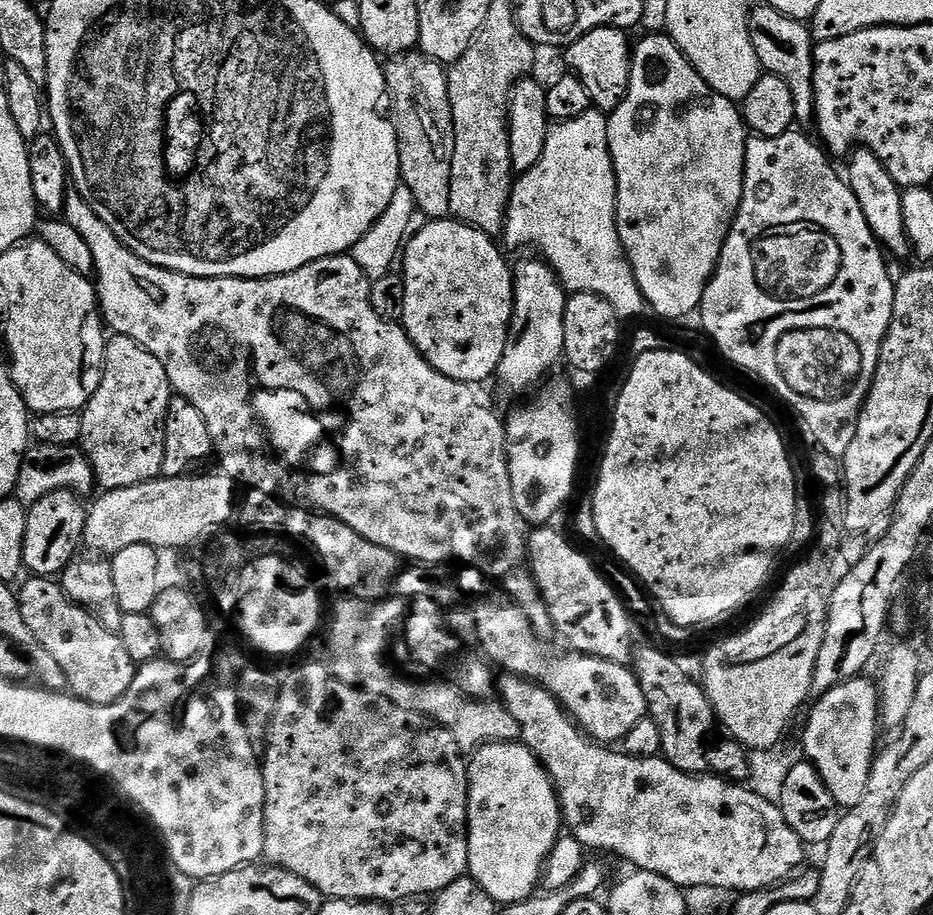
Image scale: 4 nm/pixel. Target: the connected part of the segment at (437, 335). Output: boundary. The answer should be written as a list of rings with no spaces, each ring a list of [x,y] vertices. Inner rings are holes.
[[[445,218],[442,220],[432,220],[423,229],[407,241],[405,247],[405,270],[404,289],[406,298],[404,299],[404,319],[402,327],[408,331],[408,336],[414,342],[414,346],[446,378],[460,380],[464,384],[480,386],[483,380],[493,379],[496,376],[496,367],[500,365],[500,359],[504,353],[504,347],[508,341],[508,328],[512,324],[512,311],[514,310],[514,268],[510,263],[504,261],[504,256],[500,253],[501,245],[497,243],[491,235],[484,233],[480,229],[472,228],[471,225],[461,223],[455,218]]]

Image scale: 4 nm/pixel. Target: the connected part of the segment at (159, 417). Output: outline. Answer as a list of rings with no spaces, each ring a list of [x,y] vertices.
[[[113,335],[107,341],[104,377],[80,416],[82,451],[92,463],[92,475],[101,489],[138,486],[161,475],[164,423],[173,395],[162,362],[137,340]]]

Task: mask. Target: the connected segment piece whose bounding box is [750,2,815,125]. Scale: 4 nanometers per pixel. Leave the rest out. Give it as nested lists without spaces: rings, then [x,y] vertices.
[[[760,2],[751,9],[750,31],[754,54],[758,58],[761,69],[767,75],[782,78],[782,82],[786,82],[786,86],[790,86],[790,94],[794,98],[796,107],[796,120],[799,123],[811,125],[814,120],[815,107],[812,86],[814,36],[809,25],[805,21],[795,20],[774,10],[766,2]]]

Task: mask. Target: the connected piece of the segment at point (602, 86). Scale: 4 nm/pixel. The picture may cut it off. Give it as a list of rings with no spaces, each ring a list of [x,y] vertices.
[[[595,28],[590,30],[582,38],[578,38],[573,44],[567,45],[568,64],[571,71],[582,82],[582,86],[586,86],[586,94],[590,94],[593,105],[599,111],[610,114],[624,100],[624,95],[628,93],[628,83],[632,77],[632,49],[633,45],[628,44],[629,33],[623,28]]]

